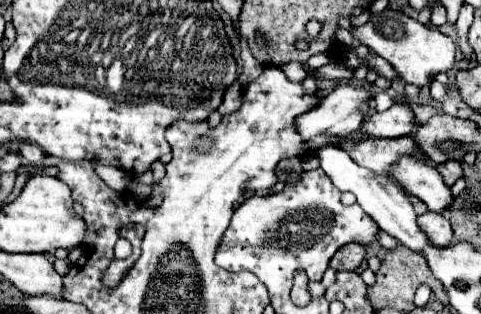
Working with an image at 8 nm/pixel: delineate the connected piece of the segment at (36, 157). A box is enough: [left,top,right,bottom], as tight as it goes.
[19,145,49,165]

